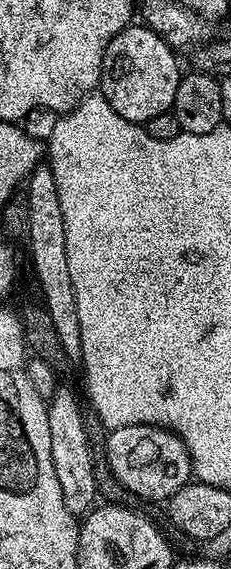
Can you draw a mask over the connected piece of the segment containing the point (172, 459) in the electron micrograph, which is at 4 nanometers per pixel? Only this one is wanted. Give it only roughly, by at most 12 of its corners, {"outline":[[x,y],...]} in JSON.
{"outline":[[113,428],[108,469],[139,500],[169,501],[191,482],[179,435]]}

